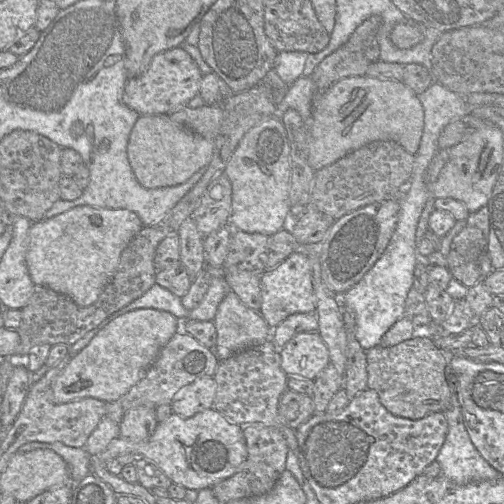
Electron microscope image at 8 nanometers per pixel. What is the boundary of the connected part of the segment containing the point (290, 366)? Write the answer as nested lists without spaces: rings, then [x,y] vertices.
[[[300,332],[280,350],[281,367],[287,376],[314,380],[330,363],[327,346],[317,332]]]

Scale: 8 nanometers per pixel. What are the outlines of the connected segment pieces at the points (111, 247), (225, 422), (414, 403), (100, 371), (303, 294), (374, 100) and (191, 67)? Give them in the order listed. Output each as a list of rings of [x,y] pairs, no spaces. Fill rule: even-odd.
[[[80,205],[50,219],[32,222],[26,264],[32,282],[70,297],[77,305],[88,307],[95,303],[111,281],[125,247],[144,227],[134,212],[126,209],[97,208]]]
[[[214,408],[189,418],[172,413],[157,424],[147,440],[132,442],[118,437],[103,452],[92,457],[97,457],[103,463],[125,454],[145,457],[153,461],[173,483],[199,491],[211,488],[217,482],[232,476],[245,463],[247,448],[242,428]]]
[[[416,332],[411,339],[394,346],[377,345],[366,351],[367,388],[377,392],[381,404],[393,415],[420,419],[434,412],[444,412],[456,392],[456,377],[449,357],[436,347],[433,338]]]
[[[137,309],[103,327],[70,361],[52,383],[53,402],[62,404],[81,398],[114,402],[142,380],[162,348],[182,329],[182,321],[167,311]]]
[[[298,248],[277,267],[260,275],[260,314],[273,330],[294,313],[315,313],[316,296],[310,279],[310,263],[305,250]]]
[[[368,75],[362,76],[349,76],[342,78],[341,80],[333,83],[329,88],[323,90],[319,95],[314,96],[314,105],[310,121],[308,123],[308,162],[309,165],[316,171],[329,166],[337,160],[343,158],[350,152],[353,152],[371,142],[374,141],[394,141],[401,145],[407,152],[415,155],[418,151],[422,133],[424,128],[424,110],[422,104],[418,98],[418,95],[414,93],[403,82],[393,80],[381,80]]]
[[[181,47],[162,51],[153,56],[148,68],[139,76],[128,78],[123,102],[140,115],[170,114],[185,106],[199,94],[203,73],[196,62]]]

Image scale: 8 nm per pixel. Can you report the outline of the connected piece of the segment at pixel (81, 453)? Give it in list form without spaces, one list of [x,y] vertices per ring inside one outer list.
[[[28,442],[22,445],[18,449],[18,452],[27,453],[27,452],[30,452],[36,449],[52,450],[67,463],[69,467],[69,471],[70,471],[70,482],[71,482],[71,487],[72,487],[72,494],[73,494],[73,488],[77,486],[78,483],[82,481],[87,475],[91,473],[91,455],[84,449],[84,447],[82,448],[68,447],[59,442],[55,442],[55,443]]]

